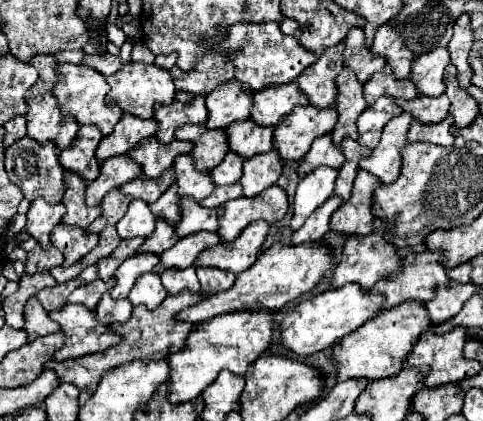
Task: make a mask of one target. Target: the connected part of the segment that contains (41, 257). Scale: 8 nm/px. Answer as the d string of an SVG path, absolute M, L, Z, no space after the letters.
M39 244L27 254L27 274L37 274L37 272L47 272L55 266L63 264L63 254L57 248L43 250Z

